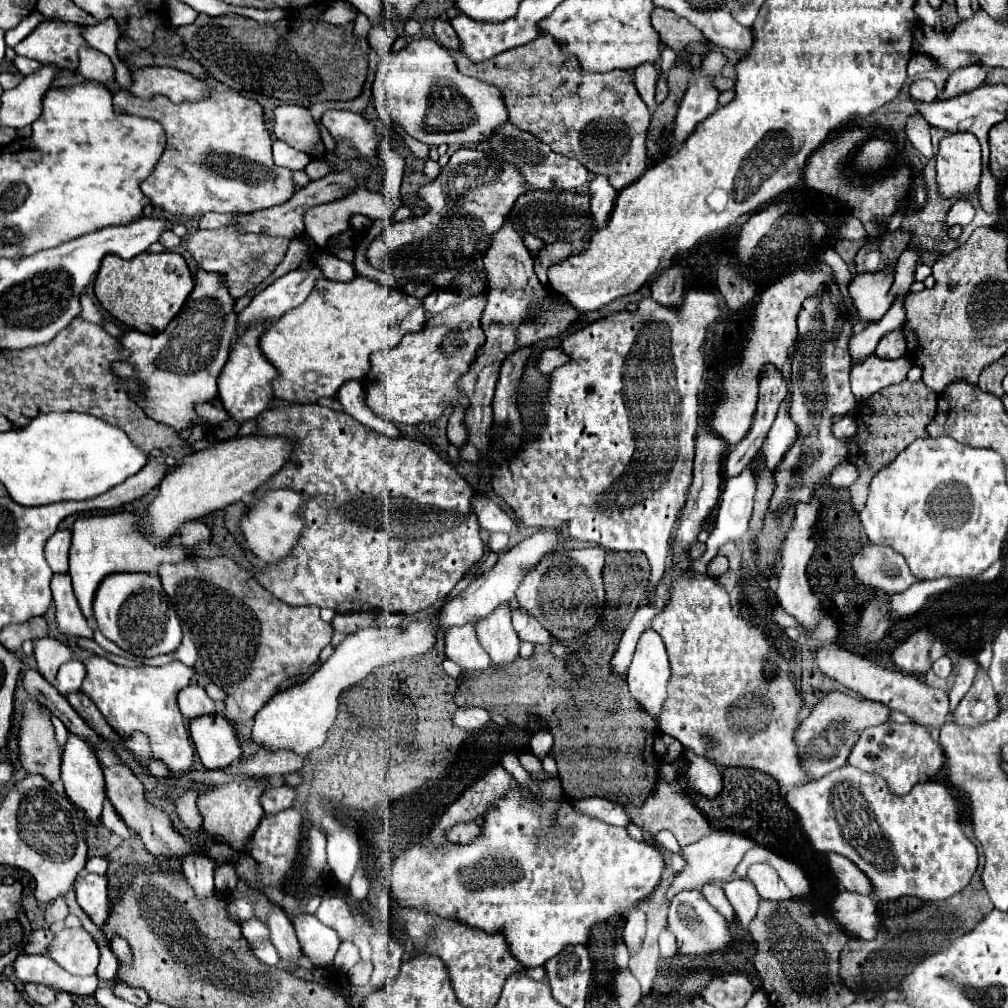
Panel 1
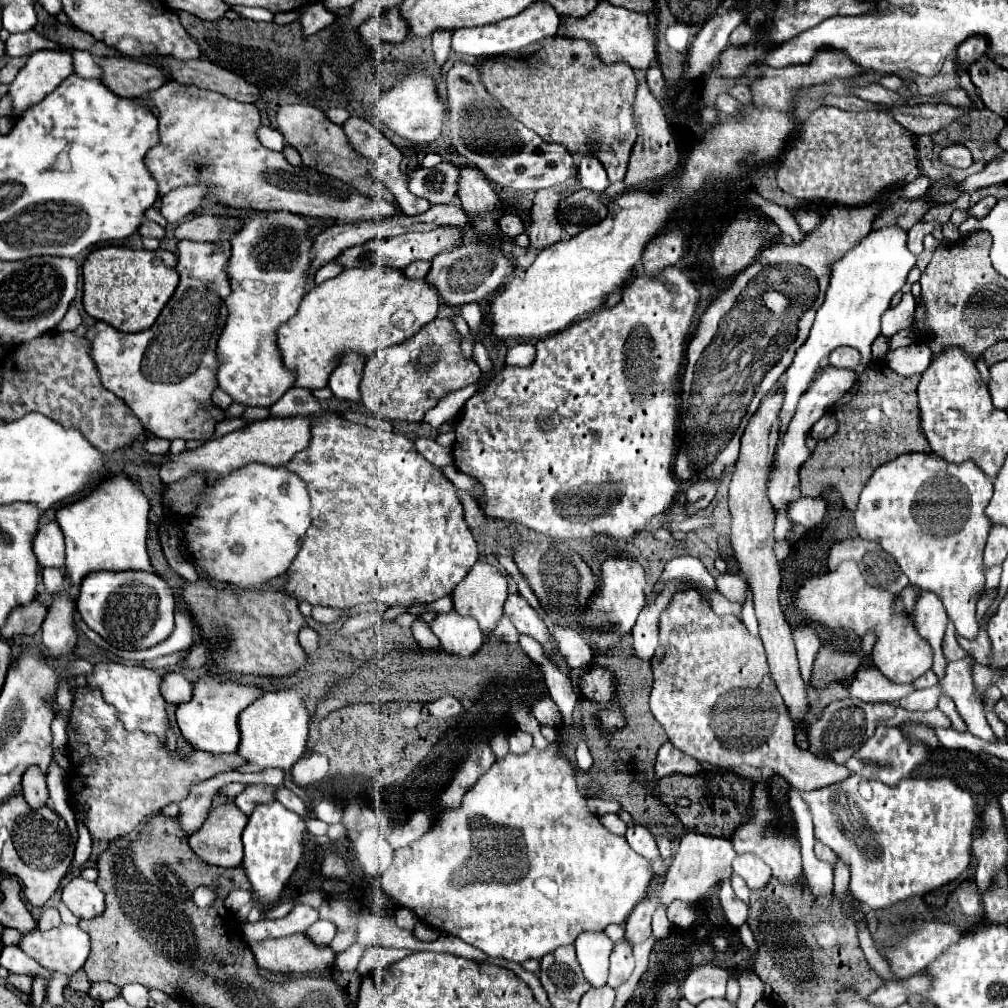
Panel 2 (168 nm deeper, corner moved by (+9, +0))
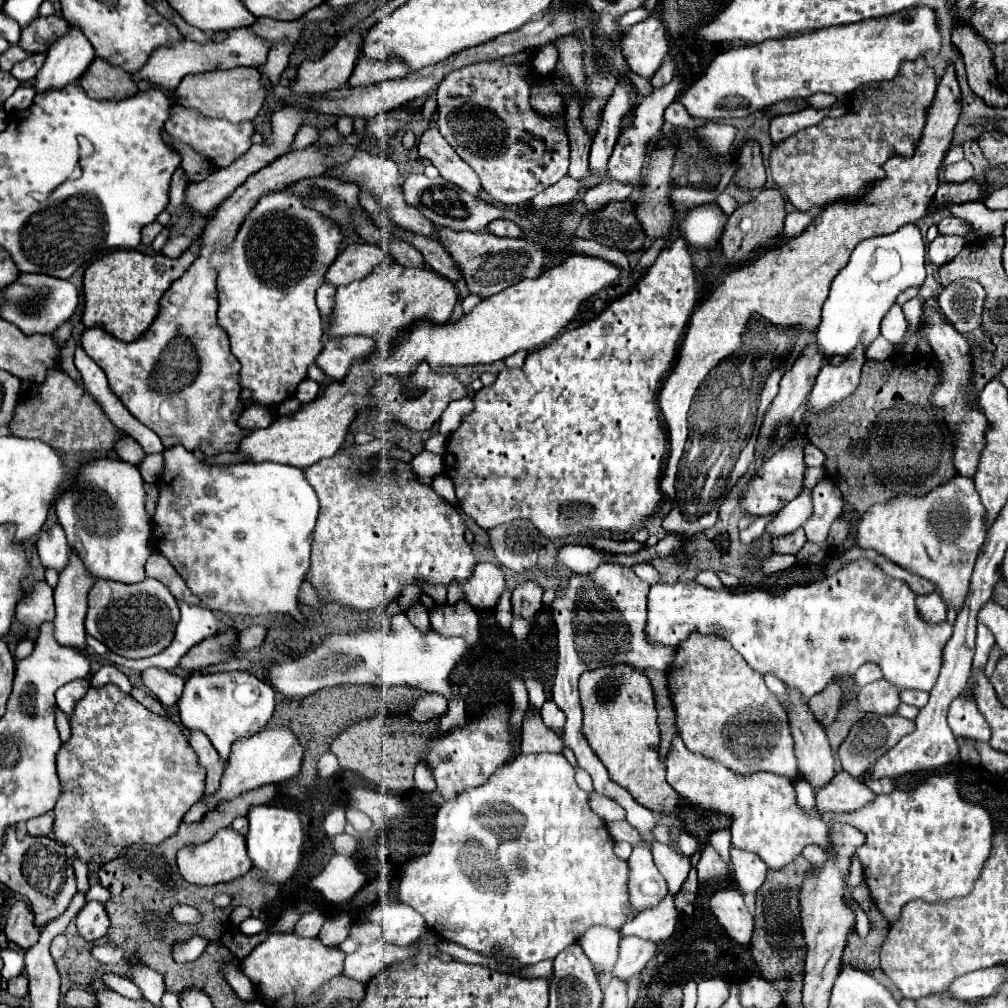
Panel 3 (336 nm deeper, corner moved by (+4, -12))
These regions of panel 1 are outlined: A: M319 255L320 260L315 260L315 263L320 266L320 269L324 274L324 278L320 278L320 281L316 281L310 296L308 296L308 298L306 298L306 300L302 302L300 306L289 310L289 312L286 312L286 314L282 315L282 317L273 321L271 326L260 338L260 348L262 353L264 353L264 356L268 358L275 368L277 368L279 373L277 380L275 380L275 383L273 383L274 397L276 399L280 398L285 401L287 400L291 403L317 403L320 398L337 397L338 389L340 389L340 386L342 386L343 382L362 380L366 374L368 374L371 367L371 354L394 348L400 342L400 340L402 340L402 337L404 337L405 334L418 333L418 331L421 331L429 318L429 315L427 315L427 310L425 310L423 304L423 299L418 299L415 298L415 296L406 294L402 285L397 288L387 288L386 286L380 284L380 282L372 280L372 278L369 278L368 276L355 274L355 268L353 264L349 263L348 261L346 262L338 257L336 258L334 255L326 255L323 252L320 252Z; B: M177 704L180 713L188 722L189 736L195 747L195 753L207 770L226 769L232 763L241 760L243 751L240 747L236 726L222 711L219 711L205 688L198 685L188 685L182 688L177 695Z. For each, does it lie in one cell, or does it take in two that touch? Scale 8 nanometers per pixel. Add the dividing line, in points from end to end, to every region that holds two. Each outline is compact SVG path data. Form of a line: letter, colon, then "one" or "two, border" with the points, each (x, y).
A: two, border (355, 274), (349, 281), (333, 280), (324, 277)
B: two, border (219, 711), (213, 714), (201, 714), (187, 721)

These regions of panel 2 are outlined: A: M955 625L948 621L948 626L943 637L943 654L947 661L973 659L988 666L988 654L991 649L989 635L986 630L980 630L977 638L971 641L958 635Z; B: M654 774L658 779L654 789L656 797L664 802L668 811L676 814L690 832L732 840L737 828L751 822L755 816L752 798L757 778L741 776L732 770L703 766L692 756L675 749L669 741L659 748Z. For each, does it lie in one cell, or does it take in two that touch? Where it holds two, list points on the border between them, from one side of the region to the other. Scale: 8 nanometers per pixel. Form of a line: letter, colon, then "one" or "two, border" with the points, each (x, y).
A: two, border (957, 634), (955, 639), (973, 658)
B: two, border (703, 766), (694, 774), (671, 773), (658, 779)

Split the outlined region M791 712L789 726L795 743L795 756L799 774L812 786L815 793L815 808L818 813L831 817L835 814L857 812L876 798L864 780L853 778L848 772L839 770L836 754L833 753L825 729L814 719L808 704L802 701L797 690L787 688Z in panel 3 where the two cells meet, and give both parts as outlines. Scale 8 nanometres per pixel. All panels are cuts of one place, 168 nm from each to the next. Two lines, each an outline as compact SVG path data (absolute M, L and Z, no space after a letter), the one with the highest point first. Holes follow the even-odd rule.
M787 688L791 712L789 715L789 726L795 743L795 756L799 774L812 786L816 792L824 788L836 776L839 770L836 754L833 753L825 729L814 719L808 704L802 701L797 690Z
M838 770L831 782L815 793L815 808L827 817L857 812L872 802L876 795L863 779Z

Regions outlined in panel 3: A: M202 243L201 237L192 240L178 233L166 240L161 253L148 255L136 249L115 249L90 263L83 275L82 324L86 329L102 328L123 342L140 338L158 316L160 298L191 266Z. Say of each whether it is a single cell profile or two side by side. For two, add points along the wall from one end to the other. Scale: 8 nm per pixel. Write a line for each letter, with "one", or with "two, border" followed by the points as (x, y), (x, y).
A: two, border (193, 240), (178, 257), (170, 258), (160, 253)

